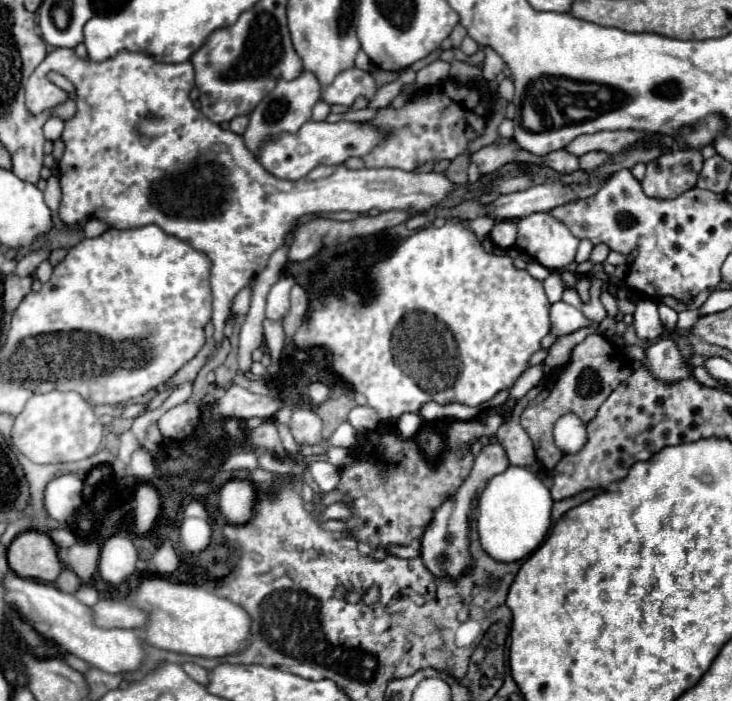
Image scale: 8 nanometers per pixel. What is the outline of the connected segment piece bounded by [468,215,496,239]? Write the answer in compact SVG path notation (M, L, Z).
M478 217L478 219L472 219L472 221L468 221L470 223L470 227L474 227L474 233L478 235L478 239L484 239L490 231L492 231L492 227L496 225L496 219L492 219L492 217Z

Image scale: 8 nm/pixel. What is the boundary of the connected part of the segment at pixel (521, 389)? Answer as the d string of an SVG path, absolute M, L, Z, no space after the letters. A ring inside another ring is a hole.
M534 365L534 367L530 367L520 379L518 379L518 383L510 389L510 395L508 395L508 399L514 399L514 401L520 401L532 387L536 387L540 381L542 381L542 365Z

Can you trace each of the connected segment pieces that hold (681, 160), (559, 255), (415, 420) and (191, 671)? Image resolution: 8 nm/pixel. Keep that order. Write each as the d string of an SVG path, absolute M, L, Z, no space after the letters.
M674 149L648 163L642 189L648 197L670 199L696 185L702 169L702 155L690 149Z
M534 213L518 219L518 243L522 251L550 271L562 271L574 263L580 239L550 213Z
M406 413L400 415L396 421L396 429L404 439L412 439L418 433L418 427L422 425L422 419L418 413Z
M186 663L186 665L182 665L184 667L184 671L194 679L194 681L198 681L198 683L202 683L202 685L208 685L208 671L206 669L202 669L200 665L192 665L192 663Z

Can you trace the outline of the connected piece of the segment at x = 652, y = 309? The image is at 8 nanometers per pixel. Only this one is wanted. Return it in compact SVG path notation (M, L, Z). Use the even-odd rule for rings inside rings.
M638 301L636 303L632 327L642 341L650 341L650 343L656 341L664 333L654 301Z

